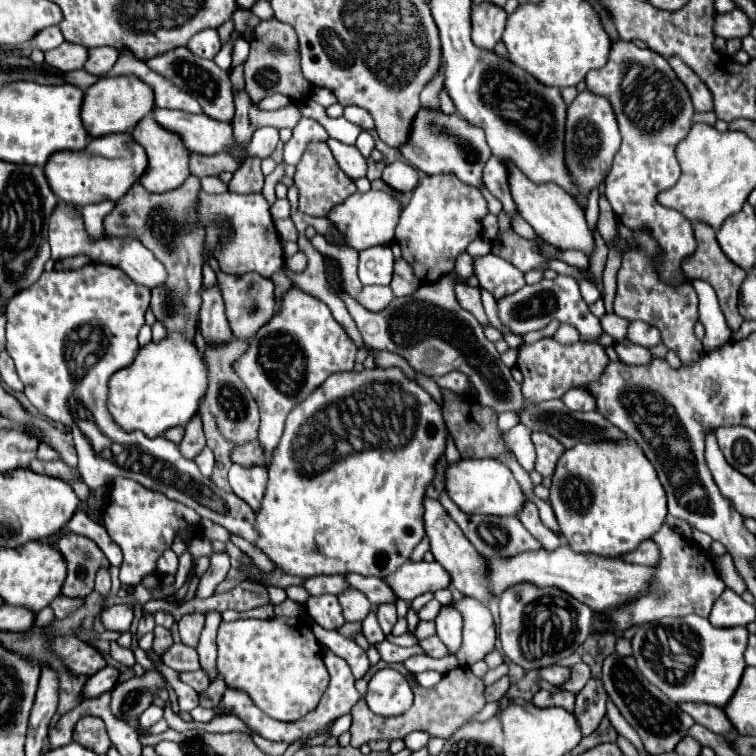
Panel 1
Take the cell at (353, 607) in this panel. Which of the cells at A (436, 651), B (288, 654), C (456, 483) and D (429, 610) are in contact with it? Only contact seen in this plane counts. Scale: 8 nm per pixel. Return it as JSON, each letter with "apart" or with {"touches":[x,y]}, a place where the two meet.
{"A":"apart","B":"apart","C":"apart","D":"apart"}

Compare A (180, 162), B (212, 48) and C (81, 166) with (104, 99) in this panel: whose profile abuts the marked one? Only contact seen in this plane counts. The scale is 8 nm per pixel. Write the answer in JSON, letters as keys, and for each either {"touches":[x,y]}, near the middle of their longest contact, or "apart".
{"A":{"touches":[139,121]},"B":"apart","C":{"touches":[109,133]}}

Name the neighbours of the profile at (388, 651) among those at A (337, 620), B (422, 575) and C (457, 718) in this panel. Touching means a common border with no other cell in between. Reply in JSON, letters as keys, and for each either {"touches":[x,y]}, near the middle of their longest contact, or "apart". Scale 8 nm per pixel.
{"A":"apart","B":"apart","C":{"touches":[391,662]}}

